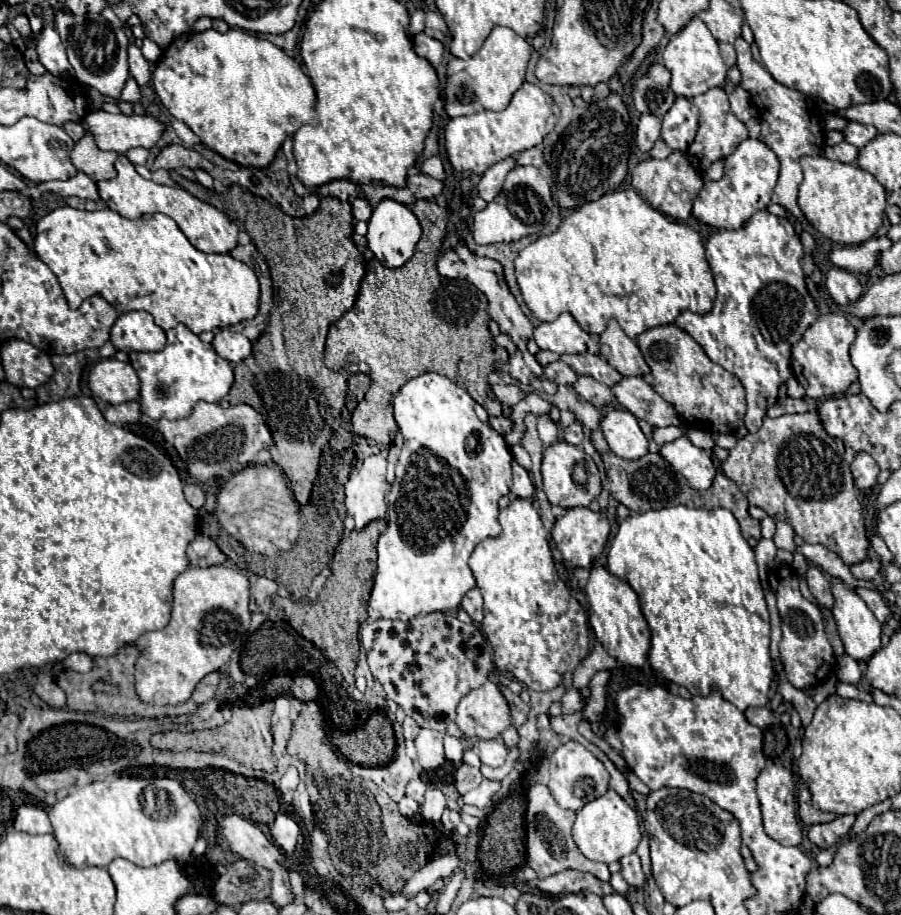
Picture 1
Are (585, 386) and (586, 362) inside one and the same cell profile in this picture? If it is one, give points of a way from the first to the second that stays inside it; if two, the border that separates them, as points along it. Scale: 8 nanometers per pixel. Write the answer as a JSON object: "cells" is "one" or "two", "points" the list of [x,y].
{"cells":"two","points":[[578,377],[593,377],[594,379],[596,379],[596,381],[600,381],[601,383],[604,383],[605,385],[608,385],[610,388],[612,388]]}

